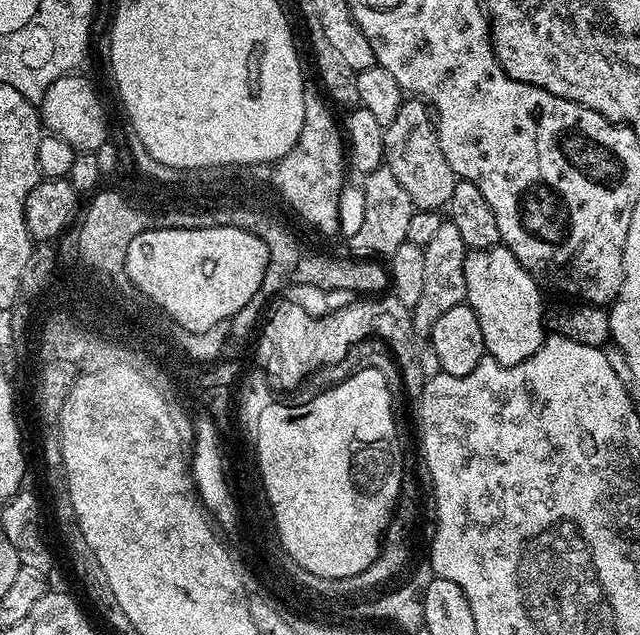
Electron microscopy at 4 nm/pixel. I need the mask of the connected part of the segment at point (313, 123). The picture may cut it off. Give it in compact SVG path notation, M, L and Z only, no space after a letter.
M304 78L304 122L294 147L271 166L270 177L280 184L279 190L291 198L301 212L323 229L339 227L340 193L346 186L346 141L342 129L336 126L333 106L326 100L317 78Z

